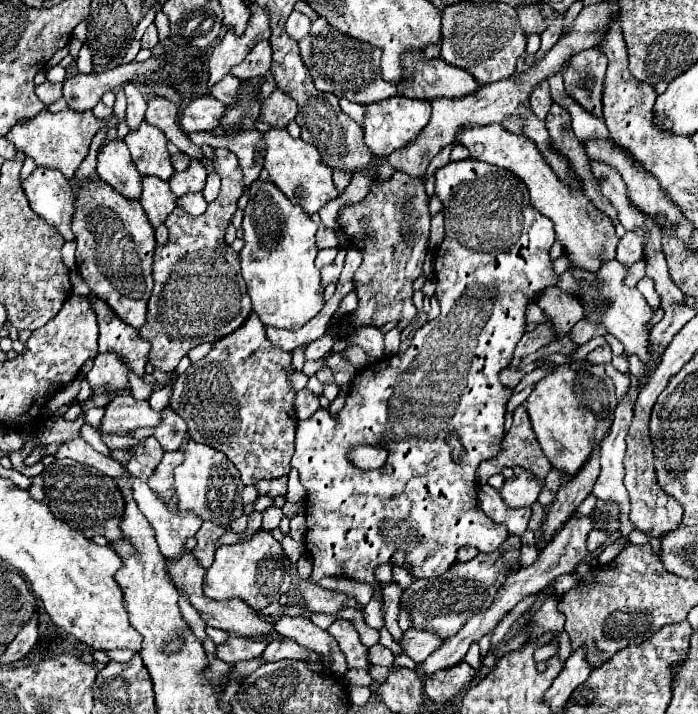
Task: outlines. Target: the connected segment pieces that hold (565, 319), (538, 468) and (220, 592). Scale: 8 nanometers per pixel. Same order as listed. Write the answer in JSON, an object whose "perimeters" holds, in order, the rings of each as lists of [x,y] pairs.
{"perimeters":[[[[548,287],[538,301],[538,307],[550,317],[558,339],[562,339],[584,315],[580,301],[558,287]]],[[[518,407],[514,411],[514,425],[506,433],[502,441],[502,451],[496,459],[484,461],[478,469],[478,483],[486,483],[492,475],[500,473],[504,467],[522,467],[530,469],[538,479],[544,479],[548,471],[552,469],[550,461],[544,457],[534,431],[530,417],[524,407]]],[[[258,531],[252,541],[230,547],[222,545],[216,549],[214,563],[204,579],[204,593],[206,597],[216,601],[238,597],[246,601],[254,611],[260,611],[270,603],[276,603],[280,595],[288,591],[292,583],[292,575],[294,575],[294,565],[284,555],[280,543],[272,537],[270,531]]]]}

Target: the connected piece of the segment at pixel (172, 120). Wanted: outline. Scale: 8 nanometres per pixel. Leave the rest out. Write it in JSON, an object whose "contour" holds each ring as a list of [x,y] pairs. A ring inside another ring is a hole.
{"contour":[[[152,97],[152,99],[148,99],[148,109],[144,113],[144,121],[152,123],[154,127],[158,127],[166,135],[166,139],[170,143],[174,143],[190,159],[204,161],[202,149],[196,147],[192,141],[188,141],[188,133],[184,133],[180,129],[176,115],[178,115],[178,109],[176,109],[176,105],[172,105],[172,101],[166,101],[166,99],[160,99],[160,97]]]}

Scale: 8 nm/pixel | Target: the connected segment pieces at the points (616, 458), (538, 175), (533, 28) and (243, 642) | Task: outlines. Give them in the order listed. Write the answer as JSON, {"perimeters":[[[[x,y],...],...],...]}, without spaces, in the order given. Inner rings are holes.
{"perimeters":[[[[626,395],[626,403],[620,403],[614,415],[612,429],[608,437],[600,445],[600,477],[594,485],[594,495],[596,499],[612,499],[614,503],[620,505],[622,515],[620,515],[620,535],[628,537],[630,531],[634,531],[632,521],[628,519],[630,503],[628,503],[628,491],[624,487],[624,469],[622,469],[622,459],[626,451],[624,437],[628,433],[628,427],[632,423],[632,403]]],[[[476,125],[476,127],[462,129],[456,135],[454,143],[464,145],[474,159],[508,169],[526,183],[532,205],[542,215],[552,219],[554,229],[556,229],[556,241],[564,247],[564,253],[568,253],[572,265],[578,265],[580,269],[588,269],[596,273],[596,269],[600,269],[604,261],[610,261],[616,257],[616,245],[620,239],[614,231],[610,217],[598,211],[592,205],[592,201],[584,195],[582,189],[574,189],[562,183],[528,137],[514,135],[506,131],[502,125]]],[[[524,5],[524,9],[518,9],[518,19],[520,19],[526,35],[544,33],[548,27],[548,25],[544,25],[544,17],[540,17],[540,13],[536,13],[536,9],[532,9],[532,5]]],[[[230,635],[226,643],[216,647],[216,657],[228,665],[234,665],[238,661],[244,659],[254,659],[260,657],[260,653],[264,651],[268,643],[264,641],[250,641],[250,639],[242,639],[242,637],[234,637]]]]}

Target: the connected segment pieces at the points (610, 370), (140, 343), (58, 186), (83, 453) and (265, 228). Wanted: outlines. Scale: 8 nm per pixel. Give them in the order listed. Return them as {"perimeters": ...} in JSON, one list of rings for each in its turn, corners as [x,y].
{"perimeters":[[[[611,363],[605,365],[606,374],[614,381],[616,397],[619,402],[623,400],[624,394],[630,386],[630,375],[616,370]]],[[[90,293],[90,305],[98,317],[100,353],[114,351],[140,379],[144,379],[144,367],[150,353],[148,341],[144,341],[134,327],[118,319],[118,315],[102,299],[94,297],[94,293]]],[[[36,167],[28,179],[20,179],[32,211],[54,225],[66,241],[74,241],[70,221],[74,215],[72,185],[56,169]]],[[[72,439],[72,441],[66,441],[60,449],[58,449],[58,459],[62,457],[70,457],[82,465],[88,465],[88,467],[94,467],[98,471],[102,471],[104,475],[110,475],[110,477],[122,477],[124,469],[120,463],[116,463],[114,459],[94,451],[84,439]]],[[[256,181],[250,191],[250,201],[244,209],[244,247],[240,251],[240,267],[242,267],[242,277],[246,281],[248,295],[252,299],[252,309],[260,317],[264,325],[280,327],[280,329],[300,329],[304,323],[308,323],[324,305],[324,295],[322,295],[322,281],[320,281],[320,271],[314,265],[318,247],[314,241],[316,235],[316,223],[302,211],[300,205],[292,205],[280,189],[266,181]]]]}

